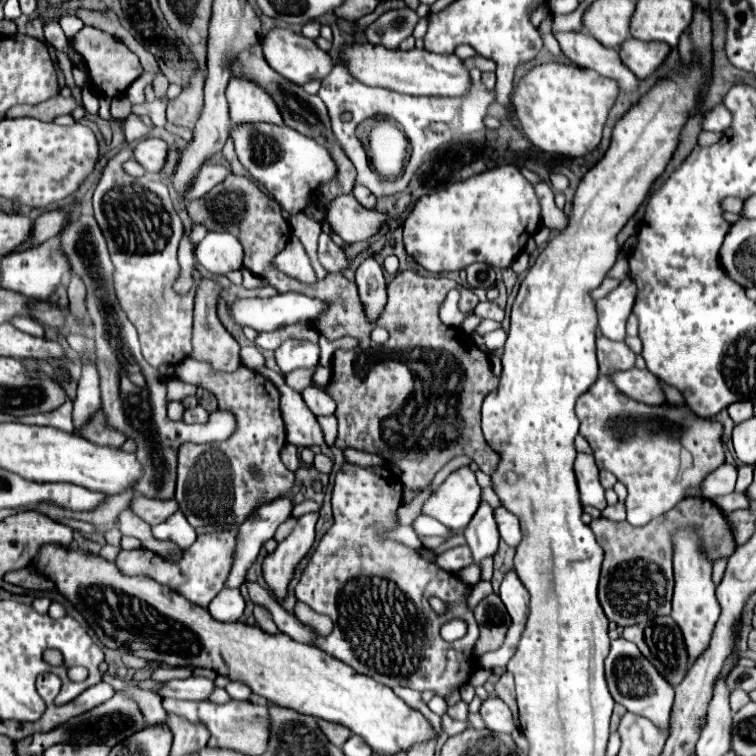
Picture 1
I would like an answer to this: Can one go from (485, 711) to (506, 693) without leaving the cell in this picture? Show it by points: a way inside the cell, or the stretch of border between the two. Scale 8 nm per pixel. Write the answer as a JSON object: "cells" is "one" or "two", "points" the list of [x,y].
{"cells":"two","points":[[497,697],[500,697],[508,705],[508,708],[510,708],[510,710],[512,711],[515,729]]}

